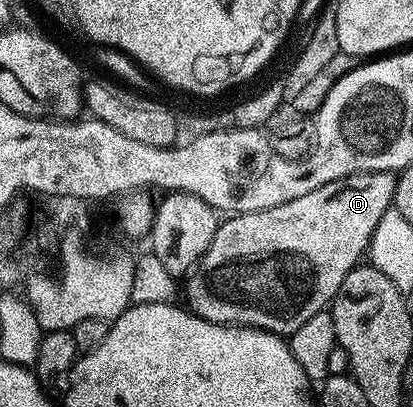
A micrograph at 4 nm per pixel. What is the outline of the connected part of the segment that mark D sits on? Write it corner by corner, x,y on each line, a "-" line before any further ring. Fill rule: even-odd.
363,170
361,174
351,174
340,182
331,182
322,188
314,188
314,192
306,192
306,196
298,196
298,200
290,200
290,204
278,204
274,208
266,208
258,212
234,214
225,217
217,225
214,240
210,240
210,248
206,248
204,255
196,261
196,265
192,267
187,275
187,309
200,318
205,318
211,322
222,322
229,326
253,326
255,330
265,330
271,334
290,336
298,328
302,328
302,324
306,324
306,320
310,320
310,316
326,309
336,293
339,292
339,286
342,284
343,278
358,265
358,261
361,259
359,257
365,255
379,220
382,219
388,208
393,205
396,196
396,180
397,175
386,170

